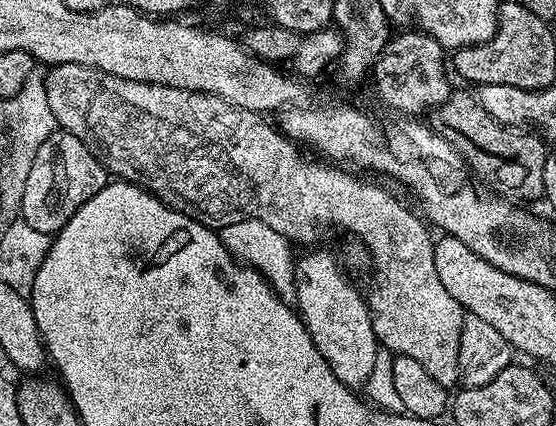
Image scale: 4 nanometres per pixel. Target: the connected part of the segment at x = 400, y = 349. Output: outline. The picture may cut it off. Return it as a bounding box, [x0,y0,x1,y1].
[45,64,466,384]

